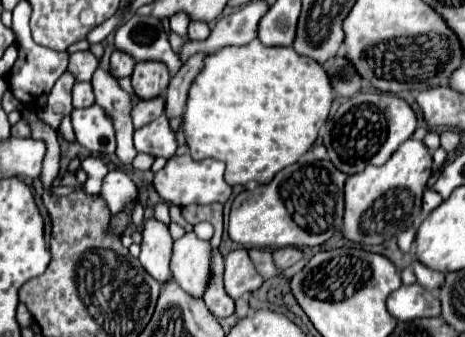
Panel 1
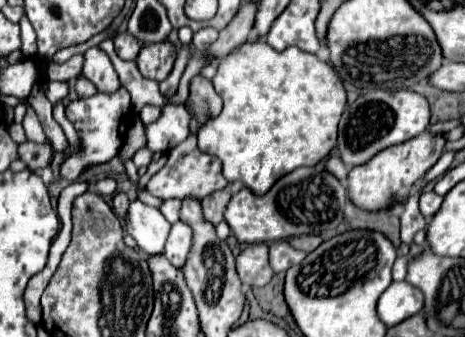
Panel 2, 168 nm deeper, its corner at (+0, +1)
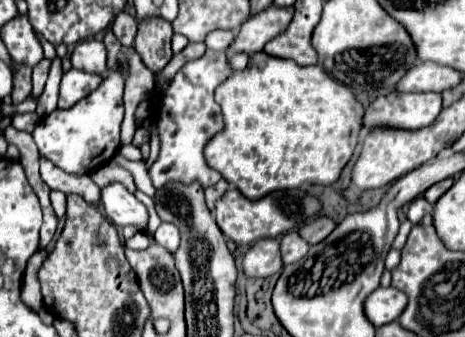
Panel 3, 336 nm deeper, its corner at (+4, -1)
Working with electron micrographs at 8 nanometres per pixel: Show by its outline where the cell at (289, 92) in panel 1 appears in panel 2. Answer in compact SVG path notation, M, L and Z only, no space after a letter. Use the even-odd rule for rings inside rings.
M265 40L245 42L221 60L213 86L223 98L223 110L199 130L199 148L221 160L223 176L229 182L239 180L257 196L265 194L281 176L295 168L315 166L337 144L337 126L347 104L347 92L333 66L319 60L319 56L305 54L293 46L277 52Z

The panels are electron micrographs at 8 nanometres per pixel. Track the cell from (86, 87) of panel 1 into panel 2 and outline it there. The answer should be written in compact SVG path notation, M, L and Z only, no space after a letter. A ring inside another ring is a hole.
M79 76L77 82L75 82L75 92L77 92L79 98L89 98L89 96L93 96L97 92L97 88L85 76Z

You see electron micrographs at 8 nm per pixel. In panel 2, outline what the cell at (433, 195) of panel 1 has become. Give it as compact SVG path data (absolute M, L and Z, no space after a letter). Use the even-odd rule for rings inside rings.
M423 192L421 198L419 198L419 210L421 210L421 214L423 214L427 220L431 220L433 214L439 210L441 202L443 202L443 198L437 196L435 192Z

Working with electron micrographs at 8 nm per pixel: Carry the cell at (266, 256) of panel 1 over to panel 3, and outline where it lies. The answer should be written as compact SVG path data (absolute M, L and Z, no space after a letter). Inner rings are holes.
M287 232L281 238L281 258L283 258L283 266L301 260L307 254L307 250L309 250L309 244L305 244L305 240L301 240L297 236L297 232Z

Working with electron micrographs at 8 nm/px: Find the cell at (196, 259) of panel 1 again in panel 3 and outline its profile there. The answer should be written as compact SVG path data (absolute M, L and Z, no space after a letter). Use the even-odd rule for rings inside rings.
M163 222L157 230L155 230L155 242L163 248L167 248L171 254L175 254L175 250L179 248L179 242L181 242L181 234L179 234L179 228L175 224L169 224L169 222Z

